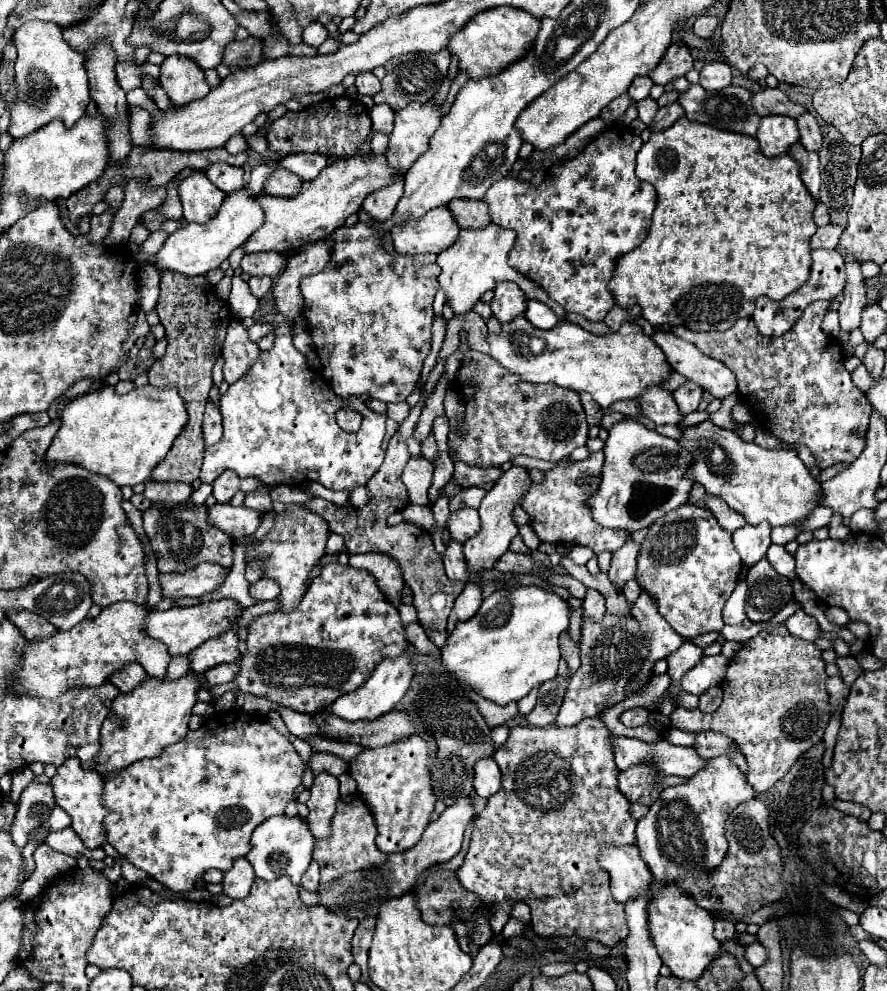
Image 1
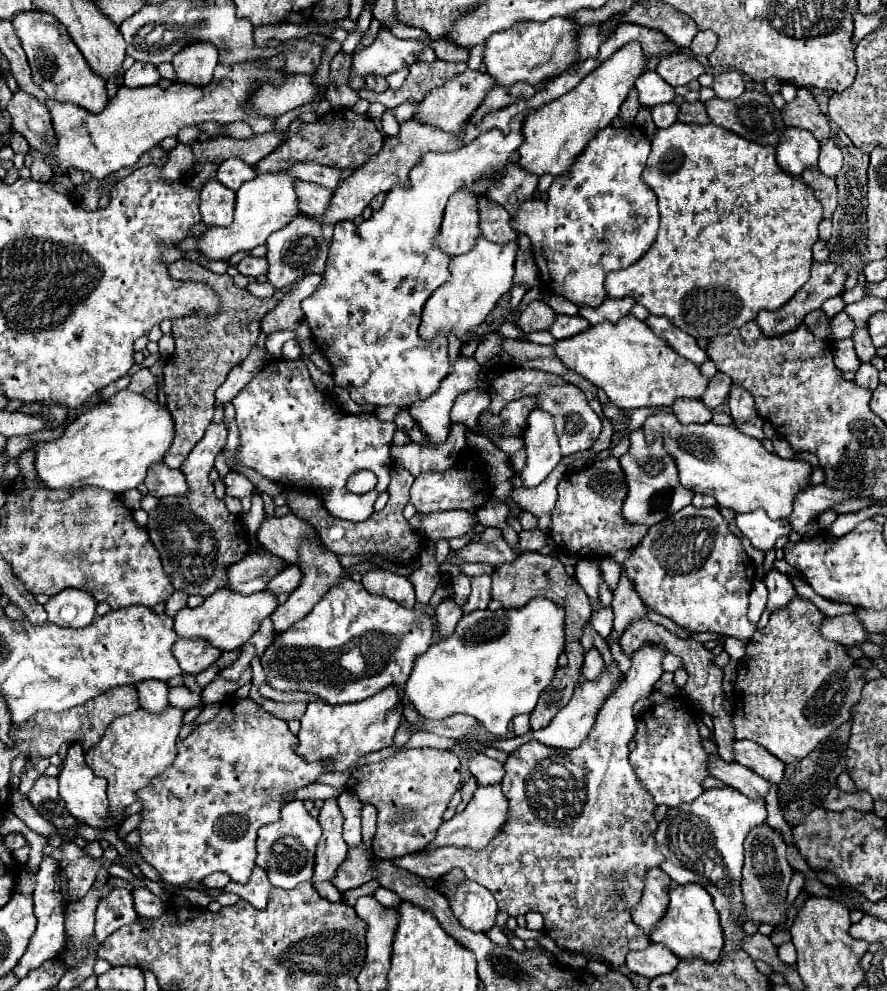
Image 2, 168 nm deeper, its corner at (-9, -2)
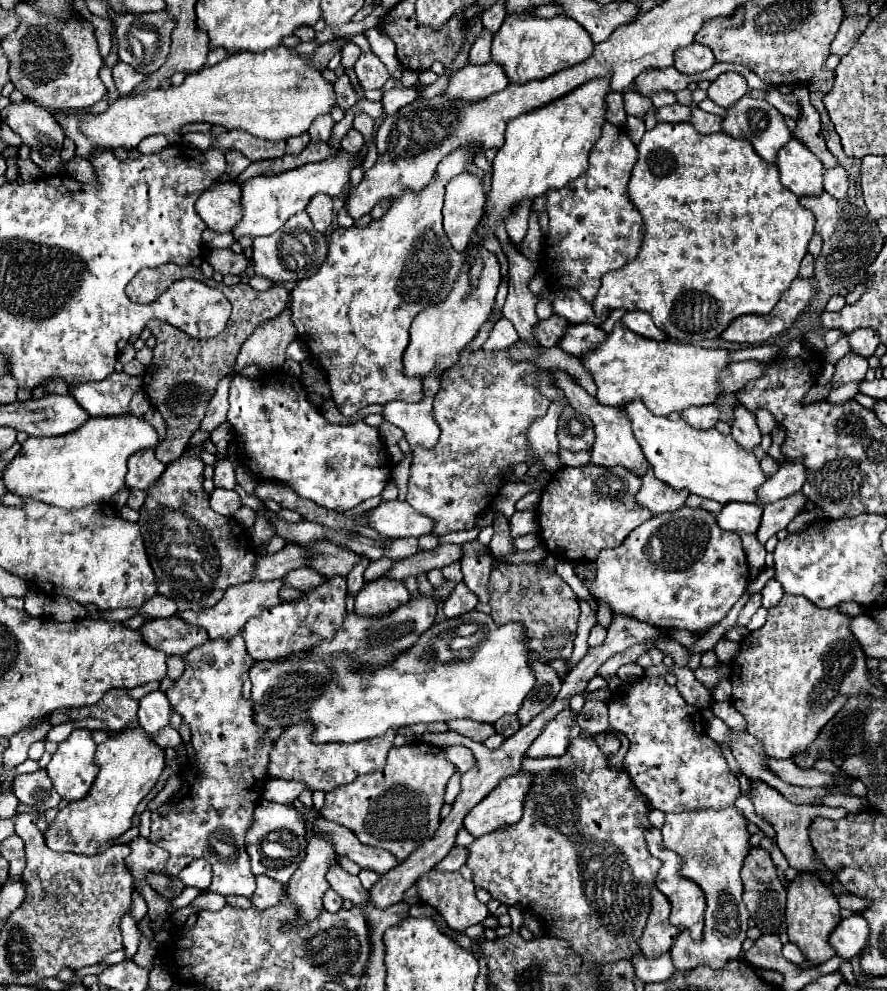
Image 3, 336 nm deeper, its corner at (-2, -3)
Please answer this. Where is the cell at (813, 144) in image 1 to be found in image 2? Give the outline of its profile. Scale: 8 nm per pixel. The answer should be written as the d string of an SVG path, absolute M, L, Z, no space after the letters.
M831 138L823 140L821 142L821 154L819 154L819 170L827 176L837 176L841 166L843 166L841 150L835 146L835 142Z

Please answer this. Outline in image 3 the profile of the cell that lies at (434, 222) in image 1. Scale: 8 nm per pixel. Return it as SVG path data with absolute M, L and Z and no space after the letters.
M460 173L446 185L444 231L454 249L464 253L484 213L486 193L482 179L472 173Z

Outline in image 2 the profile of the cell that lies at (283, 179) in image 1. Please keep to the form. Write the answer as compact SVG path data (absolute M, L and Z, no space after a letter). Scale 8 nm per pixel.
M295 182L295 192L299 198L299 212L307 216L319 216L325 212L327 202L331 198L331 190L313 184L313 182Z

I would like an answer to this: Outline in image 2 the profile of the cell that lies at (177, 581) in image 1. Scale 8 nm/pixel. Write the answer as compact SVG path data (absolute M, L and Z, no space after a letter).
M247 554L227 570L225 588L237 594L253 594L265 590L267 582L283 570L283 564L273 554Z

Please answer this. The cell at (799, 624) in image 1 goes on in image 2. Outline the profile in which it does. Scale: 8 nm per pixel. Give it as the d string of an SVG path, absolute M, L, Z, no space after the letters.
M843 614L835 618L823 618L819 628L823 638L835 640L843 646L857 646L867 640L867 632L863 630L861 622L855 618L855 614Z

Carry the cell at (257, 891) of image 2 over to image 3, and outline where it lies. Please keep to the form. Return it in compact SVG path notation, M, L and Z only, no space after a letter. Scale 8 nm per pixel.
M258 875L256 883L258 883L256 893L250 899L256 909L266 909L266 907L278 905L280 899L284 897L284 885L278 885L278 881L274 881L266 875Z

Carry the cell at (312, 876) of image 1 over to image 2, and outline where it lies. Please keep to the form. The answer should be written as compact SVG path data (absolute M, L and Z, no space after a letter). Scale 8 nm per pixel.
M321 882L315 884L315 890L329 902L341 902L341 892L337 892L337 888L331 882Z

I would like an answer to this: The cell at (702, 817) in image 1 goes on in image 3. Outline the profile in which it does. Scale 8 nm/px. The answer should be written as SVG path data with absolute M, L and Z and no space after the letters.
M726 807L720 811L704 809L666 815L666 823L662 827L664 847L686 859L682 875L702 887L708 903L704 915L702 941L694 941L687 930L687 935L680 935L670 951L676 971L690 971L698 965L722 969L730 959L740 959L744 955L742 943L746 939L750 919L748 909L742 901L744 885L740 879L740 869L748 853L750 837L746 831L746 823L748 821L738 813L736 807Z

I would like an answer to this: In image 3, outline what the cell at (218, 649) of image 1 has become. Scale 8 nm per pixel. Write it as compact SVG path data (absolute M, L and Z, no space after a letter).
M178 615L166 619L148 619L140 627L140 633L150 647L160 649L166 655L184 655L194 645L208 641L204 629L198 629L198 625L186 625L186 621L180 621Z

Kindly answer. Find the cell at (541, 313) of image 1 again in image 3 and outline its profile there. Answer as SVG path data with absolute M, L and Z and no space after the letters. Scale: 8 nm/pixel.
M590 323L570 325L560 341L560 347L570 355L580 357L586 351L596 349L604 339L606 339L606 333L596 325L590 325Z

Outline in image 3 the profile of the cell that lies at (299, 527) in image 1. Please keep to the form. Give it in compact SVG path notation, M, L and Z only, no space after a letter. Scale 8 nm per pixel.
M332 577L322 583L318 589L308 591L298 603L280 603L276 607L264 609L262 615L250 619L242 637L246 643L246 651L252 659L286 659L294 653L308 651L324 639L332 639L334 633L342 627L346 617L346 579Z

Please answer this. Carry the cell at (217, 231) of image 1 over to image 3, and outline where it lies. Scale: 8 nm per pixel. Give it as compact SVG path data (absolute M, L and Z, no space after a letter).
M340 149L334 157L328 157L326 161L306 163L298 169L280 173L276 177L254 177L254 179L246 181L242 185L242 211L244 211L244 217L232 231L234 239L240 239L244 235L260 237L260 235L270 235L270 233L278 231L292 215L304 211L306 205L310 203L310 199L318 193L324 193L328 197L340 195L350 183L352 167L360 165L360 163L362 163L362 151L348 153L348 151Z

